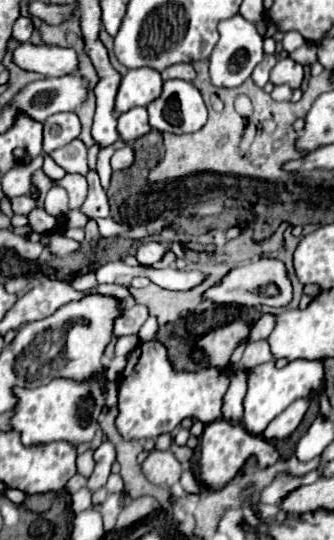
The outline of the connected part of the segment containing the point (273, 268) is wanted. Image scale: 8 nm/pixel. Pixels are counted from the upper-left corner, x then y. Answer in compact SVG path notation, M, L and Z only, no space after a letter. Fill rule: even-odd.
M261 258L253 264L247 264L247 266L239 266L239 268L233 268L225 280L211 288L207 294L205 294L207 300L215 302L215 304L241 304L241 306L273 306L273 308L279 308L279 306L287 306L291 300L293 300L293 286L291 286L291 280L287 276L287 268L281 260L275 260L275 258ZM269 284L273 284L277 288L275 294L265 294L263 288L267 288Z

